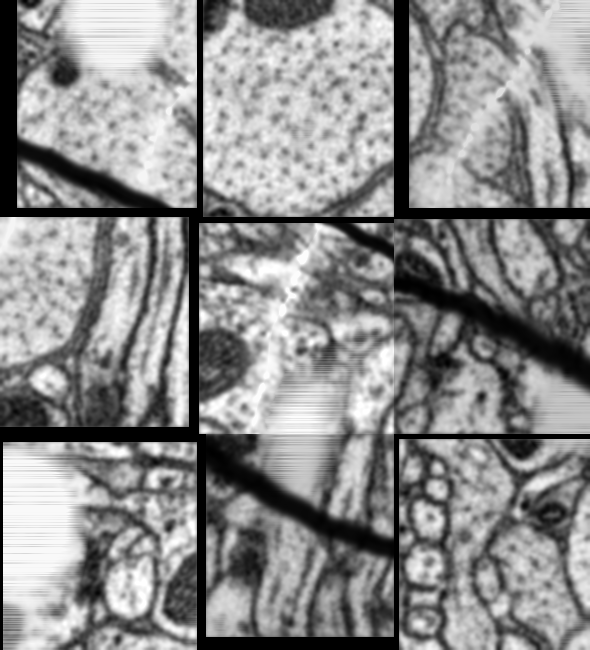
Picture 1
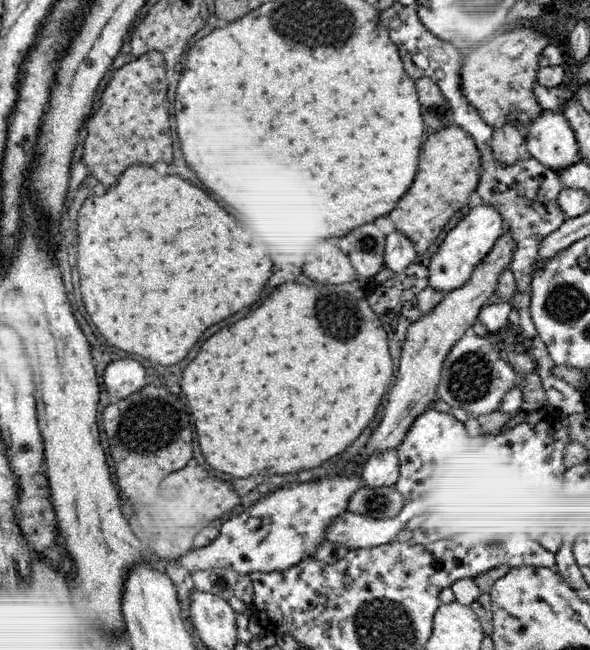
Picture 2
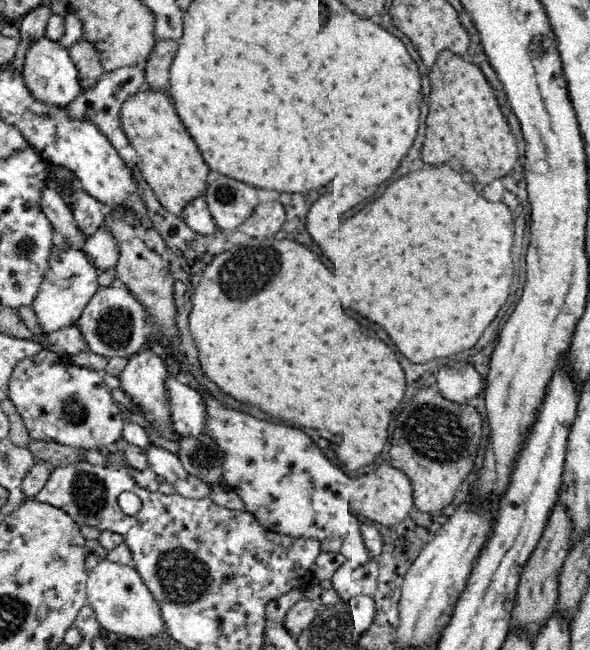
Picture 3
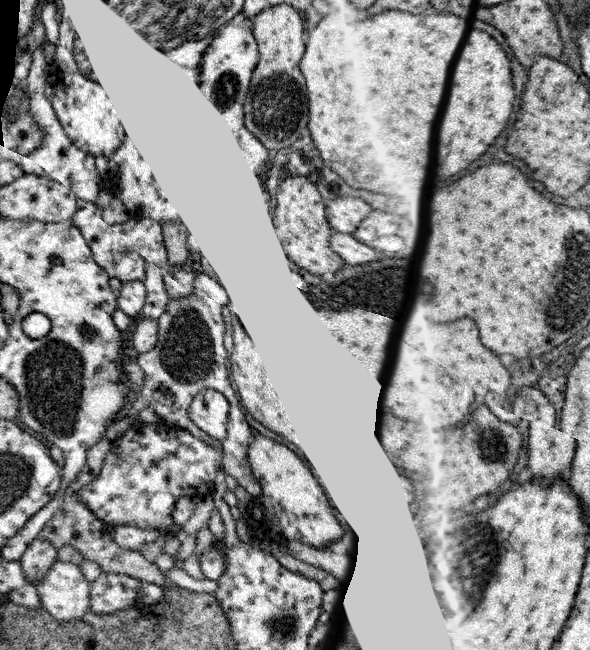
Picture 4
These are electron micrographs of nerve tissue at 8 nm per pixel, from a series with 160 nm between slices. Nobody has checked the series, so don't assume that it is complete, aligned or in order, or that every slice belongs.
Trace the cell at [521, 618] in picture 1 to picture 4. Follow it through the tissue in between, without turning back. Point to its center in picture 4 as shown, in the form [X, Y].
[300, 227]

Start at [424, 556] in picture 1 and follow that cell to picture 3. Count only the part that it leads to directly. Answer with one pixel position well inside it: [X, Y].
[48, 73]

